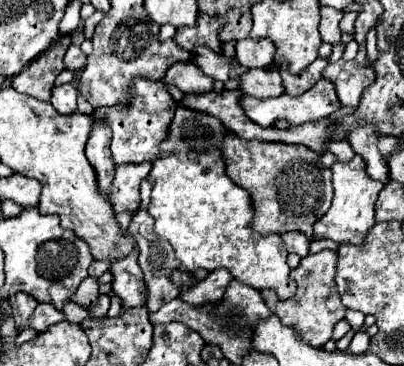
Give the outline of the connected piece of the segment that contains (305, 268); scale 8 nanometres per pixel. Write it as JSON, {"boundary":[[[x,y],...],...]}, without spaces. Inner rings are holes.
{"boundary":[[[320,251],[314,255],[306,255],[298,269],[292,271],[292,279],[296,281],[296,293],[288,297],[286,301],[278,301],[276,295],[268,289],[262,289],[260,295],[266,301],[268,309],[280,317],[284,325],[296,327],[296,331],[314,347],[322,347],[330,337],[334,325],[344,319],[346,307],[340,301],[338,289],[336,289],[336,265],[338,265],[338,253],[336,251]]]}

